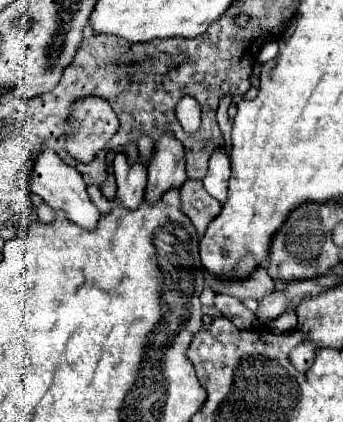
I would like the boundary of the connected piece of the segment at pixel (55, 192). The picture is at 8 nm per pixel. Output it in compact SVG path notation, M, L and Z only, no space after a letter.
M48 149L40 155L40 159L34 165L34 171L32 171L32 191L36 195L40 195L54 211L62 211L70 223L80 225L80 227L90 229L90 231L96 229L98 219L100 219L100 211L90 201L86 185L82 181L82 175L74 167L66 165L64 161L60 161L60 157L54 157L54 153L48 153Z

